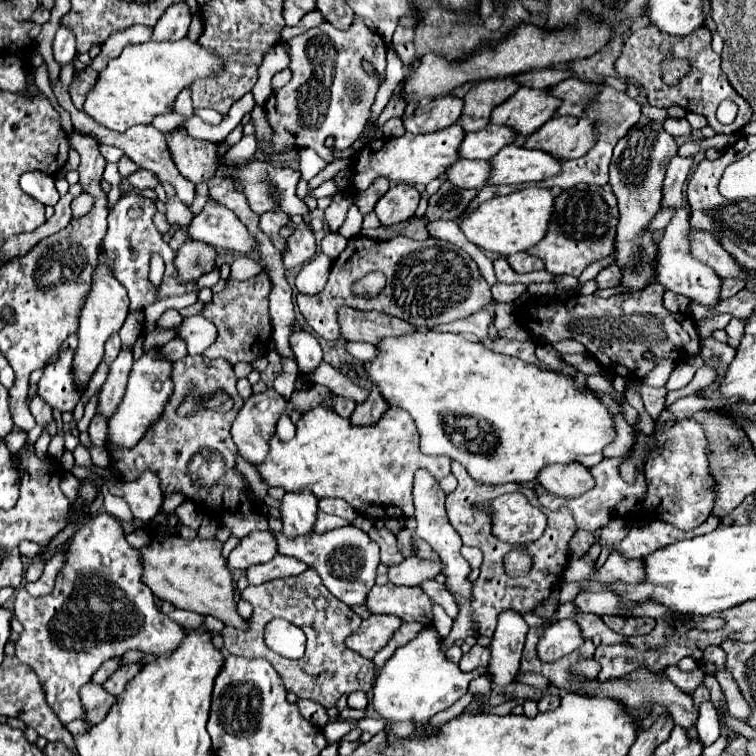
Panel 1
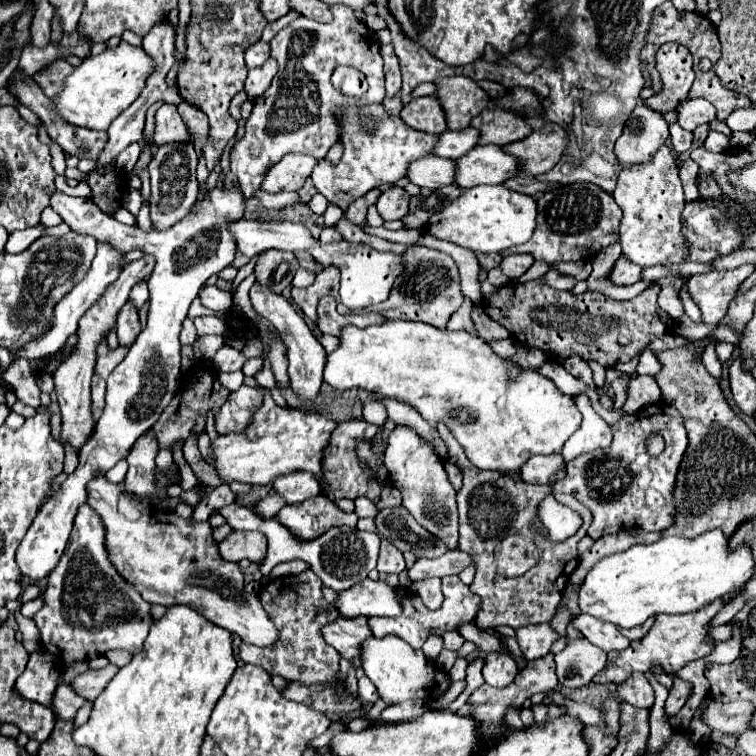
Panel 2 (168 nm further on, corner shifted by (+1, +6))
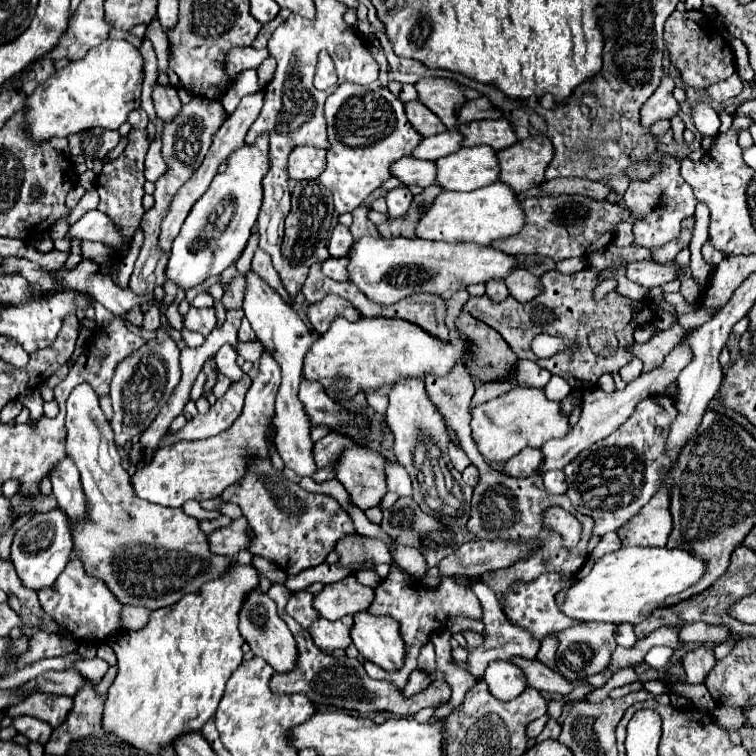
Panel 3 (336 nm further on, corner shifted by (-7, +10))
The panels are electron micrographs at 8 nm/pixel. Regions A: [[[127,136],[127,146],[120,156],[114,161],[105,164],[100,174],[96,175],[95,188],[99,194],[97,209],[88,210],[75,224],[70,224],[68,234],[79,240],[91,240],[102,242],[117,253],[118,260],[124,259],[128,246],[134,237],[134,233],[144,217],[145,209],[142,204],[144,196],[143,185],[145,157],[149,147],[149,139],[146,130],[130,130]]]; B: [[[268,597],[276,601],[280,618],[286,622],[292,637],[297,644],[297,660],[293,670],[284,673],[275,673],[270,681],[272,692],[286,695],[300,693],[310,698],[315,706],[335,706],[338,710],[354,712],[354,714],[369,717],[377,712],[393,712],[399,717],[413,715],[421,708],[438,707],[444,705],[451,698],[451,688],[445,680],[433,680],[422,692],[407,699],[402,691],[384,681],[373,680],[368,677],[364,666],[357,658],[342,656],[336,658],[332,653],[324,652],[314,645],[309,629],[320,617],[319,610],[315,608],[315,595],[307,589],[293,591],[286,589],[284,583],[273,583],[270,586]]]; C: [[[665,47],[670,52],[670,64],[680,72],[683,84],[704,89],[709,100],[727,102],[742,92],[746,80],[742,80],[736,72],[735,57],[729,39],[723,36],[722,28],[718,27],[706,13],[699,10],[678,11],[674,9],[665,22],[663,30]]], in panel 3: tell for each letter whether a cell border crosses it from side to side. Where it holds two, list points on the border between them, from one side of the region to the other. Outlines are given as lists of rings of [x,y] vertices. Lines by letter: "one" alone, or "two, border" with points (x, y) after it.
A: two, border (97, 209), (104, 212), (111, 219), (119, 228), (125, 240), (124, 247), (116, 252)
B: two, border (291, 593), (285, 603), (284, 611), (308, 631)
C: two, border (735, 72), (719, 82), (711, 83), (705, 89)

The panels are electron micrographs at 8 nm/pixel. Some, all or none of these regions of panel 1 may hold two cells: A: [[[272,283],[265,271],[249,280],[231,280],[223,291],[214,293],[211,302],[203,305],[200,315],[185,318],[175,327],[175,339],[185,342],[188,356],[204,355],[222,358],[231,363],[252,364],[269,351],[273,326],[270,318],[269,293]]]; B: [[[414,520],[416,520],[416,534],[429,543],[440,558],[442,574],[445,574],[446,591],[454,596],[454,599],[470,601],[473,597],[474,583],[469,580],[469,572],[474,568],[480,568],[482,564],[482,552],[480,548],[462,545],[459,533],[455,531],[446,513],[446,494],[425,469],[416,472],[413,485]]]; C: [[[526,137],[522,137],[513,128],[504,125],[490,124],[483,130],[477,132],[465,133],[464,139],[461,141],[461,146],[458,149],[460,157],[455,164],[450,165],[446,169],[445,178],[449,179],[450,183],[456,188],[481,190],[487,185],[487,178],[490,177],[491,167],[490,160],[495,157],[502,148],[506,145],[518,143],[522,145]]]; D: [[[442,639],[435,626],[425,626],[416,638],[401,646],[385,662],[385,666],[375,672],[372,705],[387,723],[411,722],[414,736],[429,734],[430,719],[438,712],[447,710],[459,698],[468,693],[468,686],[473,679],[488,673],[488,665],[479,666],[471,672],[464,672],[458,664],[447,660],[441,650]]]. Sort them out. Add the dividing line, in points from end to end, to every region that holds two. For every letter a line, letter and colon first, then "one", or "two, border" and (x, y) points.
A: two, border (199, 315), (203, 315), (216, 330), (216, 338), (202, 352), (203, 354)
B: two, border (462, 545), (459, 548), (459, 552), (471, 569)
C: two, border (460, 159), (487, 159), (489, 161)
D: one

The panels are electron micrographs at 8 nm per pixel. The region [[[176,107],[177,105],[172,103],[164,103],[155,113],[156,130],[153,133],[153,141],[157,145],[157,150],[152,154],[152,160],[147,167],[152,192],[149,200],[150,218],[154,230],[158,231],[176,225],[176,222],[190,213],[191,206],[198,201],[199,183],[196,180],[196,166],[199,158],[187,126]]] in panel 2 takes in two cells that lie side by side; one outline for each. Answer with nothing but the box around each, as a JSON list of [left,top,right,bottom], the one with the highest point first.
[[153,103,191,145],[148,142,199,231]]

